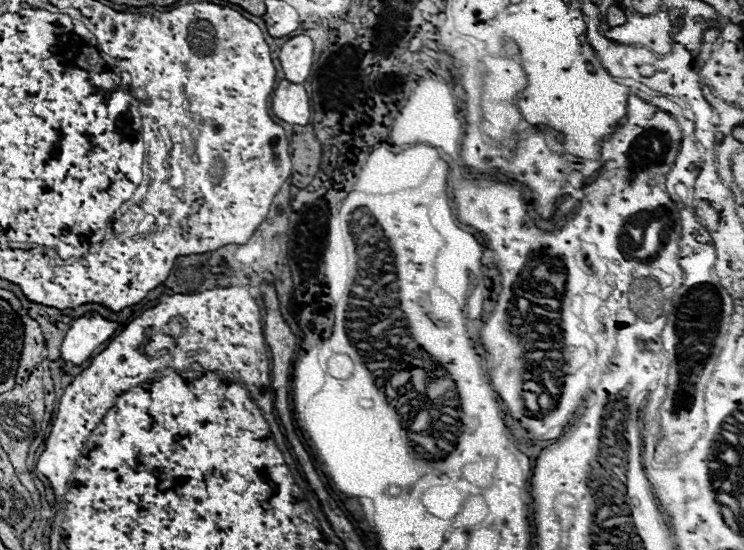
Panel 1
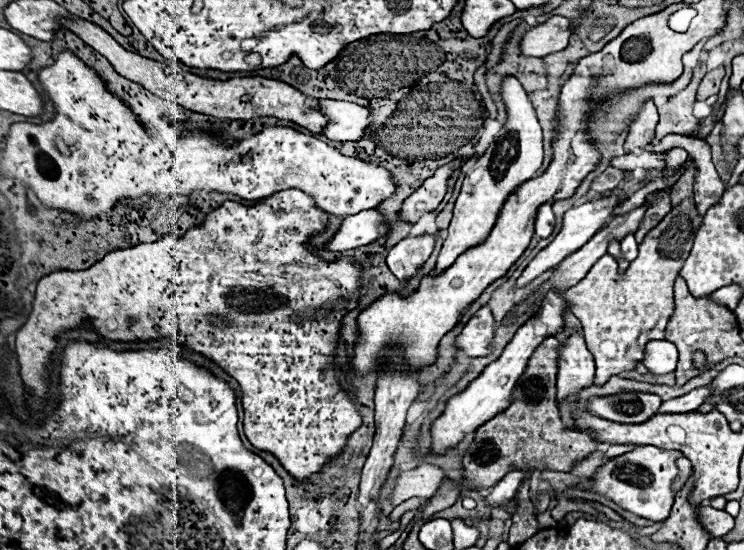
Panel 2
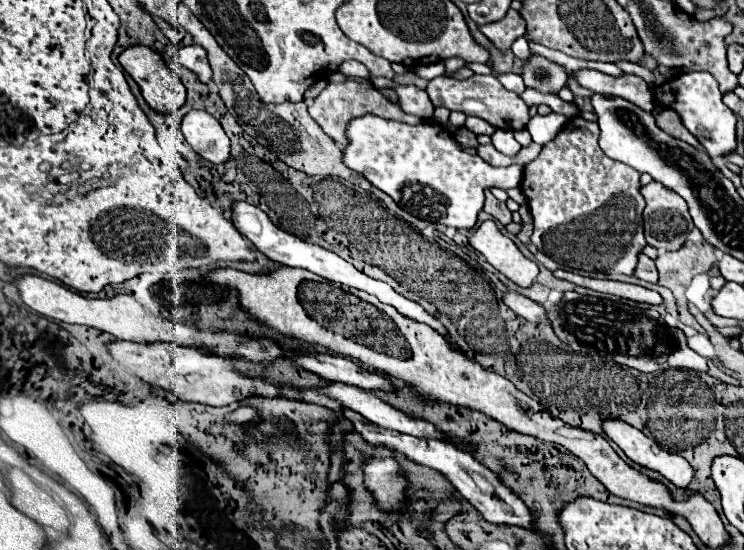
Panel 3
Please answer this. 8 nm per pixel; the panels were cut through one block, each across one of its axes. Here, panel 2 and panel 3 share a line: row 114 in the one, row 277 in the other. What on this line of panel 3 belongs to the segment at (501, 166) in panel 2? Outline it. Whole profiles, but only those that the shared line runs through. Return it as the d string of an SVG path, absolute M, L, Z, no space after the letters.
M486 220L476 230L468 232L468 242L474 250L484 254L496 270L518 286L528 288L534 284L538 276L536 262L528 260L518 246L496 228L494 220Z

